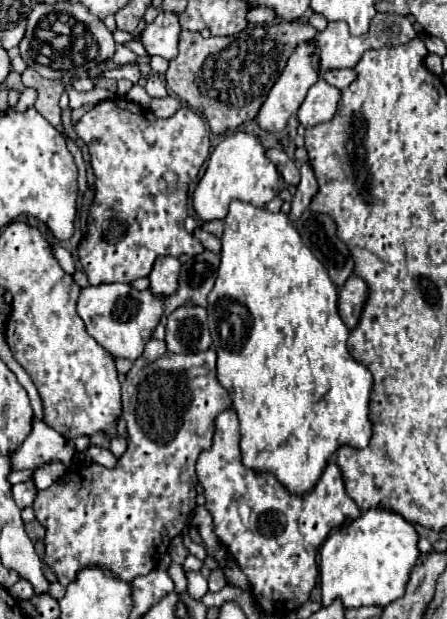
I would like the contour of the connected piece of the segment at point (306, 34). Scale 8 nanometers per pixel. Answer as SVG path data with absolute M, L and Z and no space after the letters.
M299 21L249 27L233 37L203 39L199 33L181 31L179 55L169 61L165 75L167 87L193 111L205 113L211 133L223 135L235 131L245 121L253 121L257 117L293 49L315 35L317 31L311 25L303 25Z

